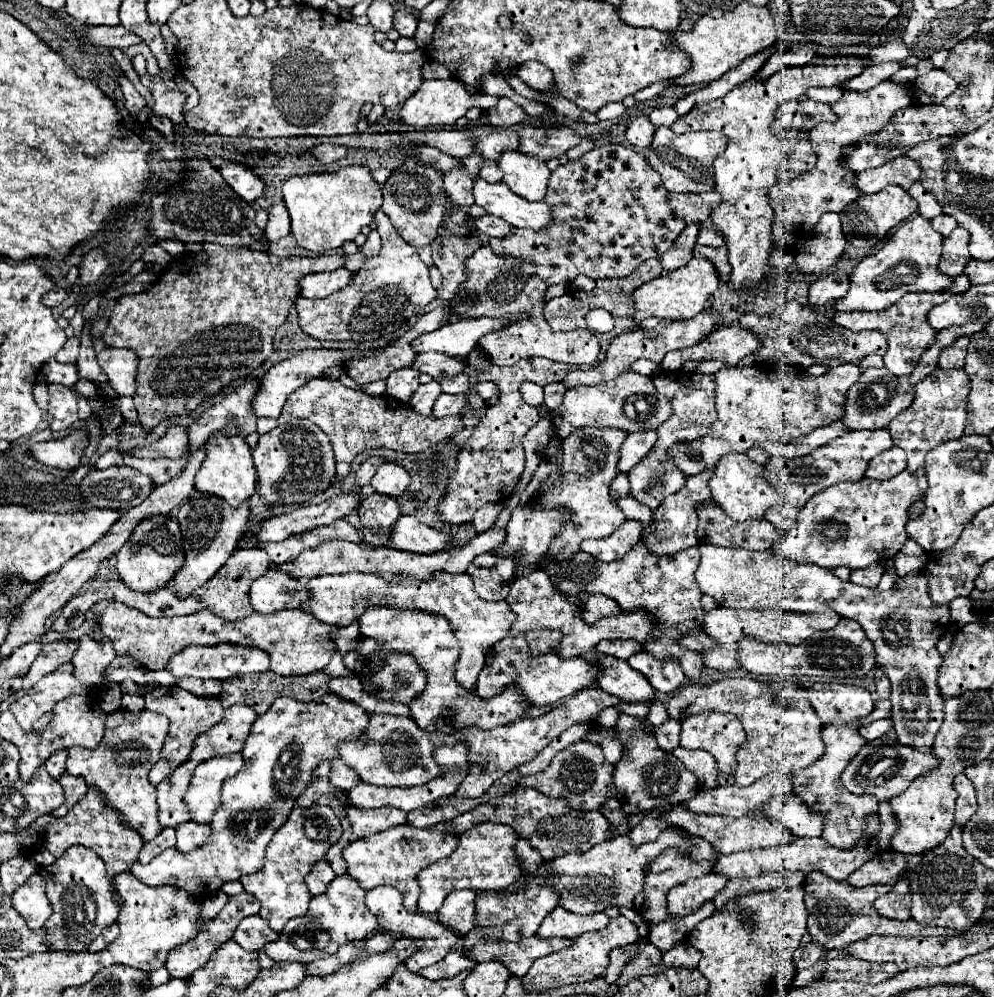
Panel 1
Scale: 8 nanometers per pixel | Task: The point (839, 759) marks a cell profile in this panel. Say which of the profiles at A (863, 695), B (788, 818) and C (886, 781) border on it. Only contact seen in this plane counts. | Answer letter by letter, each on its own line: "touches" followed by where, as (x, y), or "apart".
A: touches (839, 724)
B: touches (813, 811)
C: touches (847, 788)

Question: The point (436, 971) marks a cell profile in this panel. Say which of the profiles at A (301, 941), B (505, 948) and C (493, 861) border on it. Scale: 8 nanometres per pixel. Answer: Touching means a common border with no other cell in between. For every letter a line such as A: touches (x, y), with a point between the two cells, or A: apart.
A: apart
B: touches (467, 956)
C: apart

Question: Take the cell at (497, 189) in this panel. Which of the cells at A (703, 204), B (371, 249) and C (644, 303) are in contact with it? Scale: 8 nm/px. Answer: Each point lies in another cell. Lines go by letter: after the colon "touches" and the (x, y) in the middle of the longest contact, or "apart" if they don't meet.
A: touches (543, 228)
B: apart
C: apart

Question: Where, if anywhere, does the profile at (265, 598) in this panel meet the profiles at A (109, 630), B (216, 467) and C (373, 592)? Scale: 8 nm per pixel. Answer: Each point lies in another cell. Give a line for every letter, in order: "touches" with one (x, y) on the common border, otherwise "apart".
A: touches (276, 612)
B: apart
C: touches (308, 595)

